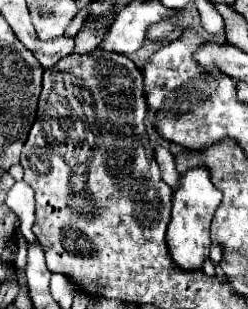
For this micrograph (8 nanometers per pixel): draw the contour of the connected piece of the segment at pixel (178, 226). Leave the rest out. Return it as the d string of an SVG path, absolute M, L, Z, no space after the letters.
M193 168L181 176L181 184L173 194L173 212L165 240L173 262L179 264L179 268L183 268L185 272L201 270L203 262L209 258L211 248L209 226L219 204L221 204L221 192L211 184L209 172L205 168Z

